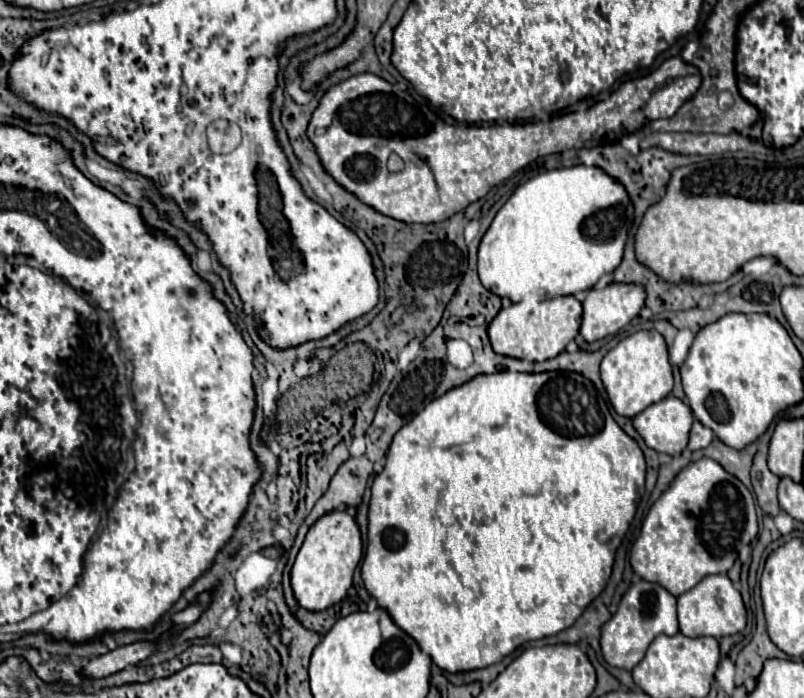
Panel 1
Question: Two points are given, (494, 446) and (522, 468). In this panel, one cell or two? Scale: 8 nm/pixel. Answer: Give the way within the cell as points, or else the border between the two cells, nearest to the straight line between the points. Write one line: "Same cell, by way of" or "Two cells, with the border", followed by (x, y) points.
Same cell, by way of (508, 457)

